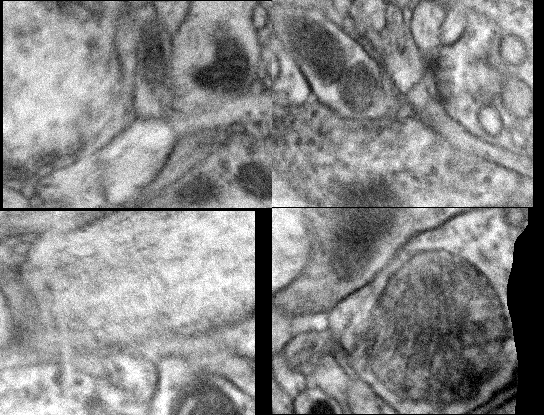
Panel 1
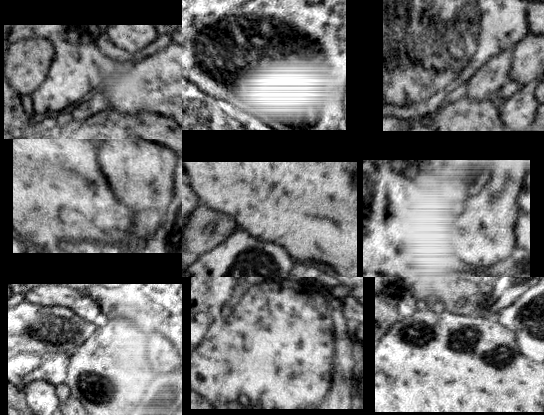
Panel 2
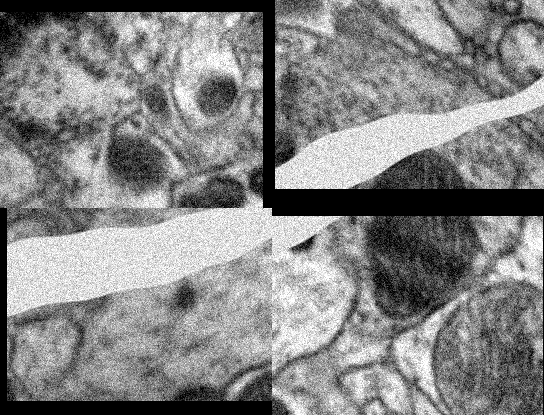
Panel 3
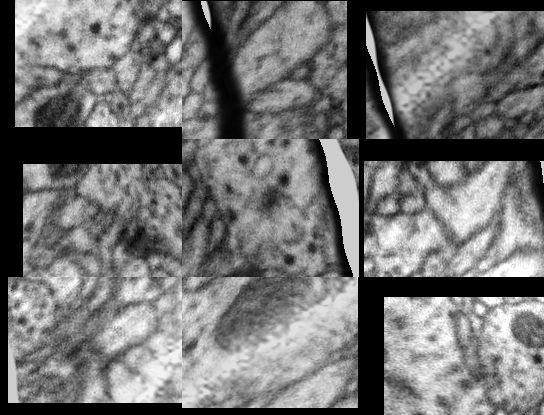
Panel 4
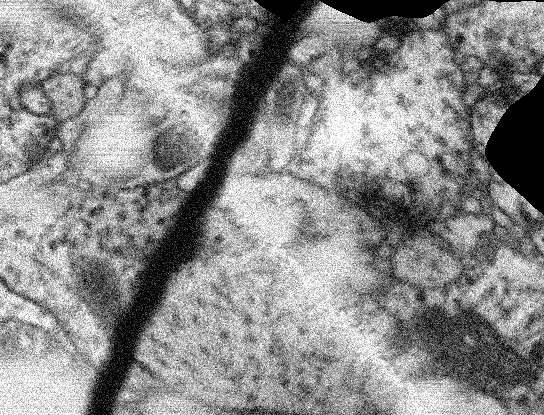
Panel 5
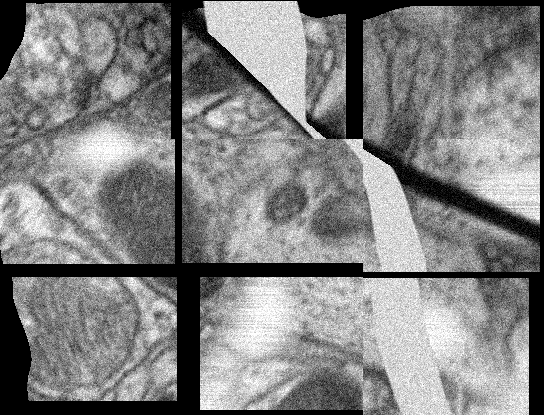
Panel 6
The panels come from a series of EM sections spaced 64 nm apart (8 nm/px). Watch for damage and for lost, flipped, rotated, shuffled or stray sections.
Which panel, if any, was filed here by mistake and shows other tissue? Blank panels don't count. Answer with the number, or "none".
4

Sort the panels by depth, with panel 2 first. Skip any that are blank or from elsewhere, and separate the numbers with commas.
2, 3, 6, 1, 5

